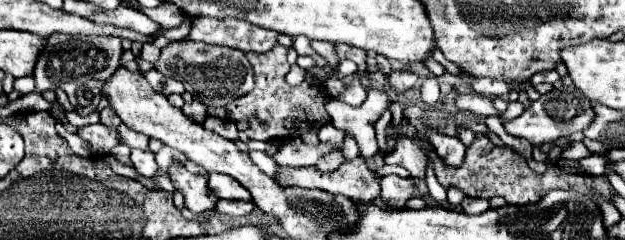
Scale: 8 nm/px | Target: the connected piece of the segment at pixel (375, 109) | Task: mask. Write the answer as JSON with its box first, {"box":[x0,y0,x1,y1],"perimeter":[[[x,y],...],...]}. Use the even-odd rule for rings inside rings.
{"box":[325,88,390,158],"perimeter":[[[368,88],[368,98],[358,108],[352,108],[334,97],[330,97],[325,108],[326,112],[332,116],[332,124],[344,132],[350,132],[358,142],[360,154],[364,158],[370,158],[378,152],[374,122],[382,116],[388,104],[390,104],[390,94],[386,90]]]}

